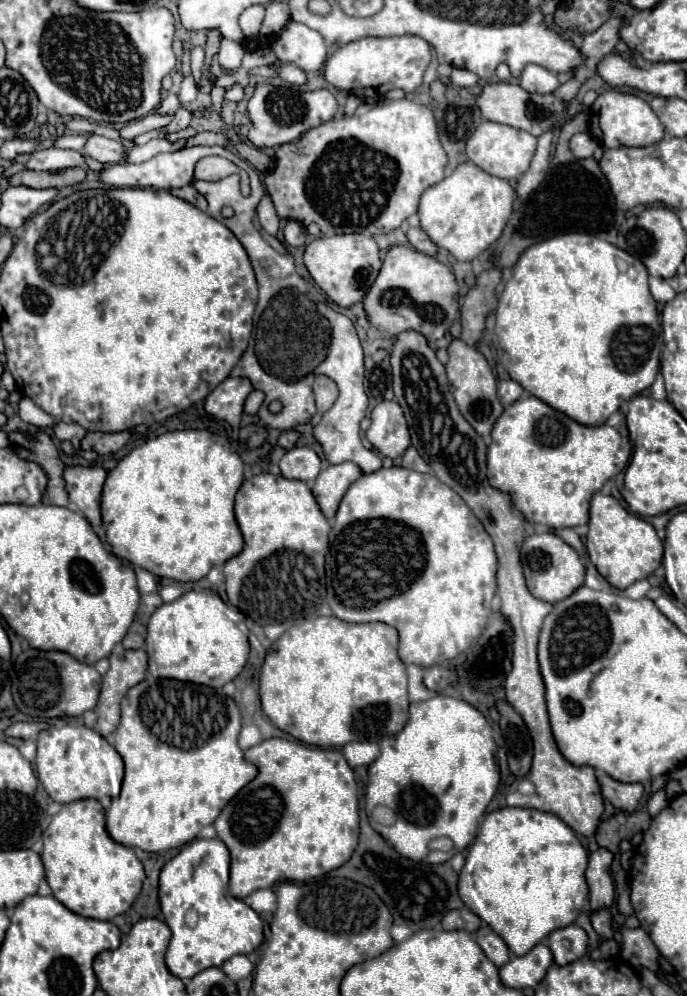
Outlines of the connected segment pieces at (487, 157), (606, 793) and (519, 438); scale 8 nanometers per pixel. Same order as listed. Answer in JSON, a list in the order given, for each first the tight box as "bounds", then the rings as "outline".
[{"bounds":[467,120,537,180],"outline":[[[485,120],[479,124],[479,128],[469,138],[467,156],[473,164],[483,168],[487,174],[503,178],[503,180],[513,180],[513,178],[519,178],[521,174],[527,172],[531,158],[535,154],[535,148],[537,148],[537,138],[533,134],[505,126],[505,124]]]},{"bounds":[597,774,643,812],"outline":[[[597,774],[599,786],[601,786],[601,796],[605,800],[609,800],[615,808],[625,810],[625,812],[633,812],[639,804],[639,798],[643,796],[643,784],[625,784],[625,782],[617,782],[607,774]]]},{"bounds":[487,396,632,528],"outline":[[[535,396],[521,398],[503,410],[493,426],[493,442],[487,451],[489,484],[507,492],[513,506],[529,520],[547,528],[573,528],[589,522],[589,500],[601,486],[628,465],[632,445],[613,426],[583,426],[569,416],[553,410]]]}]

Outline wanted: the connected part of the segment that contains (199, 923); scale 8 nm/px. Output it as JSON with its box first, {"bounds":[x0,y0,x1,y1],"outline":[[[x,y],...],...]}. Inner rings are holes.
{"bounds":[159,838,264,980],"outline":[[[197,838],[171,858],[159,876],[159,902],[163,921],[173,932],[165,964],[181,980],[197,972],[223,966],[235,954],[251,954],[264,940],[263,921],[243,900],[229,894],[229,850],[219,840]]]}

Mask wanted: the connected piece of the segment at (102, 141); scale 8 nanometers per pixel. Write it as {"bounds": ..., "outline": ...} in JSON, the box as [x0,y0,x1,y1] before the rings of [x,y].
{"bounds":[85,136,125,164],"outline":[[[89,136],[85,144],[85,154],[103,162],[103,164],[121,164],[125,160],[125,146],[119,140],[111,140],[105,136]]]}

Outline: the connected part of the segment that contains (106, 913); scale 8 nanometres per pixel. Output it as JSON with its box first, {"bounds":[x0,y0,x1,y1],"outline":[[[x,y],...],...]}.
{"bounds":[41,800,145,920],"outline":[[[77,800],[61,808],[43,832],[41,860],[53,896],[71,912],[111,920],[127,912],[141,892],[145,870],[129,846],[117,844],[105,830],[105,810],[97,800]]]}

